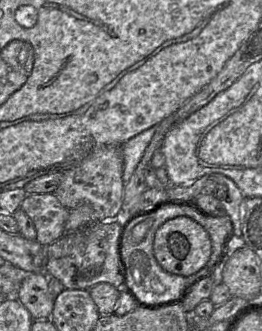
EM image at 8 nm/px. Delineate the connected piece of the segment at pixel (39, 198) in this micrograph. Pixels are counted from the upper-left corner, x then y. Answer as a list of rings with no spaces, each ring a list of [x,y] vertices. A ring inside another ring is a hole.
[[[27,194],[20,208],[33,221],[36,230],[36,241],[48,246],[61,238],[65,233],[65,223],[69,211],[51,194]]]

